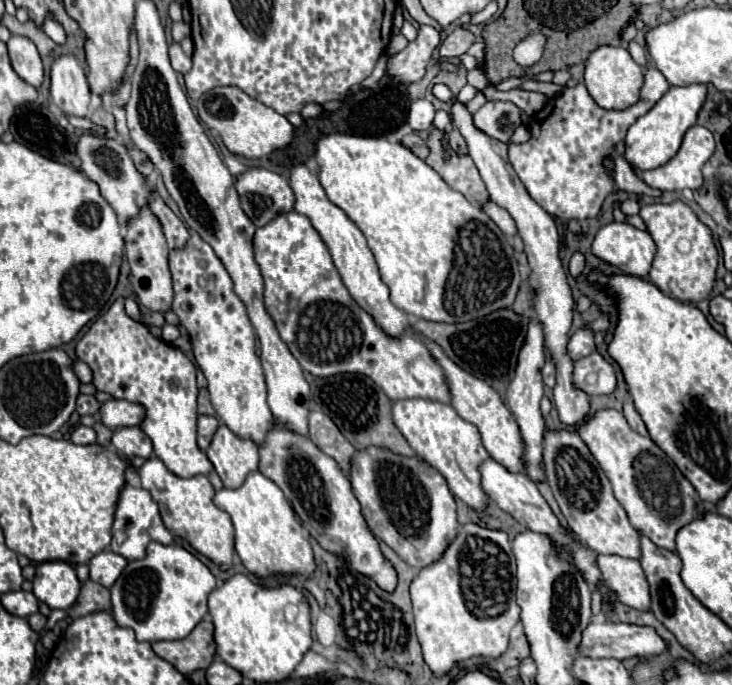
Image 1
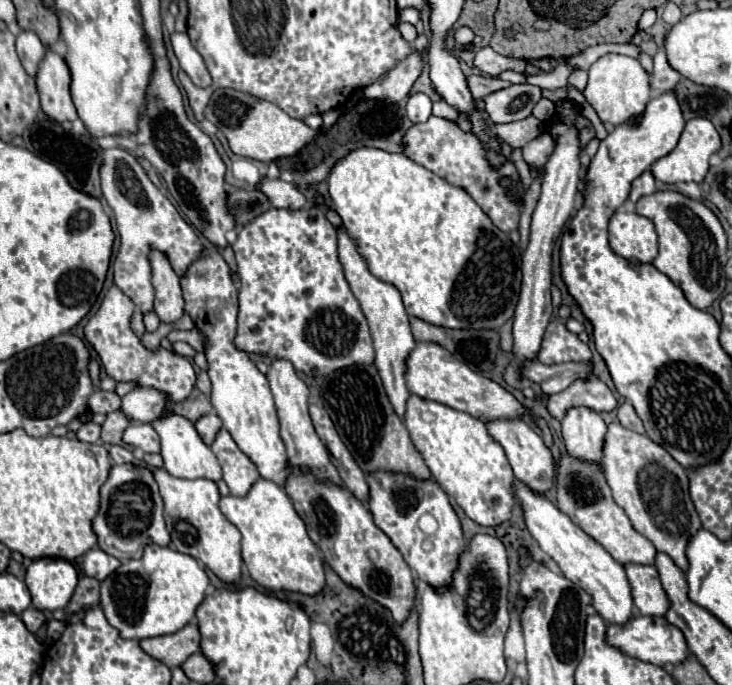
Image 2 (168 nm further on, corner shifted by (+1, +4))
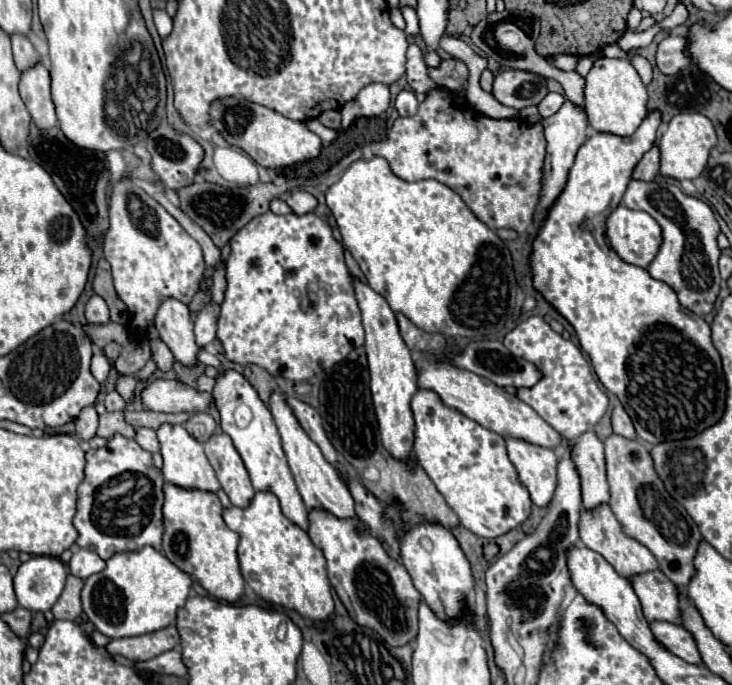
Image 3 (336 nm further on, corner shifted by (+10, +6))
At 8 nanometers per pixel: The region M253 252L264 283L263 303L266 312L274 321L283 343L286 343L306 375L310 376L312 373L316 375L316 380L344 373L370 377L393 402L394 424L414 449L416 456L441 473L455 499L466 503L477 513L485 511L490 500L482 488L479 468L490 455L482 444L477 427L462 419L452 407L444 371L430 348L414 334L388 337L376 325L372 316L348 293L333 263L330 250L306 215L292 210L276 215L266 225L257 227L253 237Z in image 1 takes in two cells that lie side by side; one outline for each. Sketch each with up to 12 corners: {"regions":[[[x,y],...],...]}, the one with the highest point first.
{"regions":[[[292,210],[257,227],[266,312],[306,375],[451,404],[414,334],[388,337]],[[393,402],[416,456],[477,513],[490,455],[452,404]]]}

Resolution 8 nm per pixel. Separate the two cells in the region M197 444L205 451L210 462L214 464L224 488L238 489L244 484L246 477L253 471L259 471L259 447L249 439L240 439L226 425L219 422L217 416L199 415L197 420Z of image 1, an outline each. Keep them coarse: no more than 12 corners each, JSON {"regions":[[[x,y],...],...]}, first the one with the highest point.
{"regions":[[[199,415],[197,444],[207,451],[219,424],[217,416]],[[221,423],[205,453],[224,488],[259,471],[259,447]]]}

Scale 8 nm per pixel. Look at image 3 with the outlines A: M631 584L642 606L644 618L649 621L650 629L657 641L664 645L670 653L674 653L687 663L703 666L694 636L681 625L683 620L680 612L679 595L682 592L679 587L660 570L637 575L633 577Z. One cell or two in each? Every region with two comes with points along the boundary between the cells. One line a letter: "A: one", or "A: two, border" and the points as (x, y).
A: two, border (649, 622), (653, 620), (666, 620), (680, 625)

